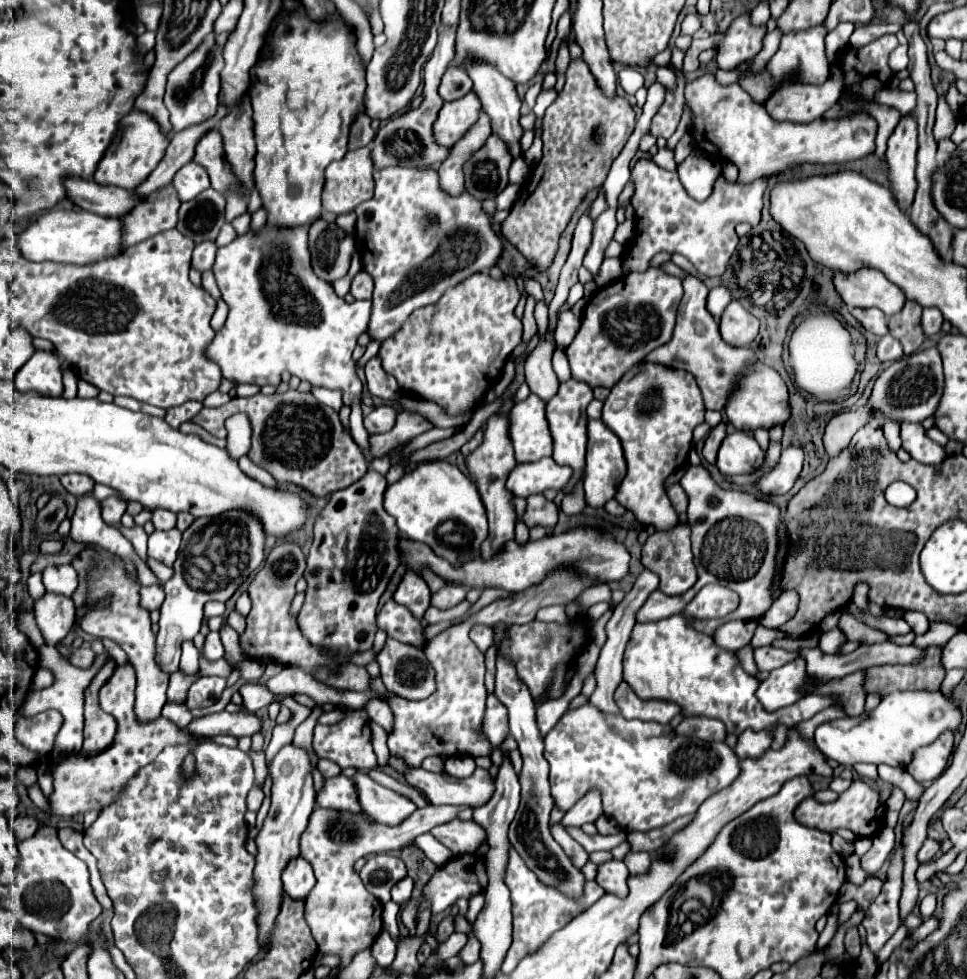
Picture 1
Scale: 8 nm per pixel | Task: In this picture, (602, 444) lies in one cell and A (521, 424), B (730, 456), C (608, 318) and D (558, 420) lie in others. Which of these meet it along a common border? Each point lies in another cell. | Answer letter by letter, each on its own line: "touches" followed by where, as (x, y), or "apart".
A: apart
B: apart
C: apart
D: touches (586, 447)

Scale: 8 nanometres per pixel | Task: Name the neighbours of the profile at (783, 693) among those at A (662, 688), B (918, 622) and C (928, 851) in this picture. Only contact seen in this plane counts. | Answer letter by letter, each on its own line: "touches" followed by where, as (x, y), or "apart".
A: touches (778, 709)
B: apart
C: apart

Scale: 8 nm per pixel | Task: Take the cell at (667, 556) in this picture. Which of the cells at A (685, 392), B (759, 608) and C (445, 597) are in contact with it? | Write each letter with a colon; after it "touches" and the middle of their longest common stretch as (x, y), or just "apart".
A: touches (667, 529)
B: touches (693, 563)
C: apart

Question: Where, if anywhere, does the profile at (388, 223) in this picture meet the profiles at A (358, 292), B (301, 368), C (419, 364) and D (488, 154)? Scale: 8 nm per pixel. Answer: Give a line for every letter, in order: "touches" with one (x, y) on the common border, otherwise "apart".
A: touches (372, 281)
B: touches (370, 315)
C: touches (434, 303)
D: touches (472, 195)

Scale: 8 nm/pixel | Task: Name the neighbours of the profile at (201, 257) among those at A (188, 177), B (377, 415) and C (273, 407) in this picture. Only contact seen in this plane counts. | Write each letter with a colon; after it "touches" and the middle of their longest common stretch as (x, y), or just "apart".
A: apart
B: apart
C: apart

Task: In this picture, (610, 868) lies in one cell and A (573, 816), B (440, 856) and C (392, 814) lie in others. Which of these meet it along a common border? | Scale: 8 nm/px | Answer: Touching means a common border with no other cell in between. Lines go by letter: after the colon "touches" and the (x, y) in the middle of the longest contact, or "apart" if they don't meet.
A: apart
B: apart
C: apart

